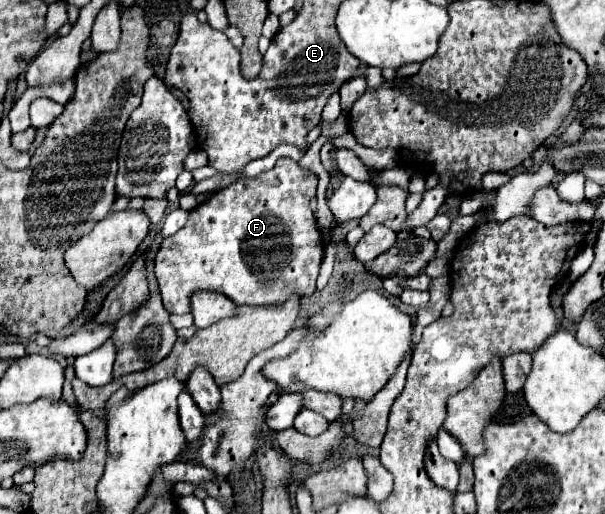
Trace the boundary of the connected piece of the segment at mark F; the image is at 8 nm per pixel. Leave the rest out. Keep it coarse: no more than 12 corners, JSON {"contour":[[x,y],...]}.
{"contour":[[282,157],[194,207],[154,259],[166,311],[312,295],[318,177]]}

